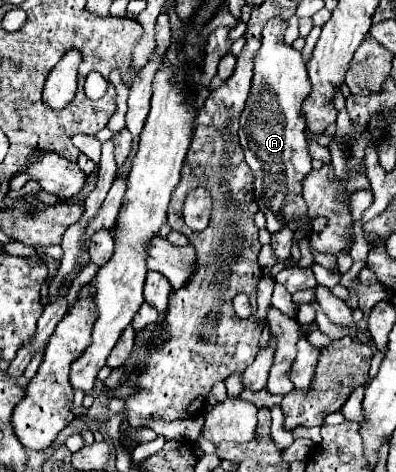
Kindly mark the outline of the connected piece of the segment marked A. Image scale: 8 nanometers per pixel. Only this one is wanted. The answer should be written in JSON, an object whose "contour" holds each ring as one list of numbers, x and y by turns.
{"contour":[[274,17,262,31,262,47,258,49,254,57,254,77,252,77,252,89,246,101,246,109,240,115,240,145,246,153,246,163,250,165,254,173,254,195,260,205,260,211,268,219,268,231,276,233,282,225,290,223,292,219,304,219,306,217,306,203,302,199,302,179,312,171,312,157,308,155,308,143,304,135,304,117,300,115,300,105,306,99,310,91,310,81,306,73,306,63,302,61,302,53,292,49,284,43,284,31,288,27,288,21]]}

